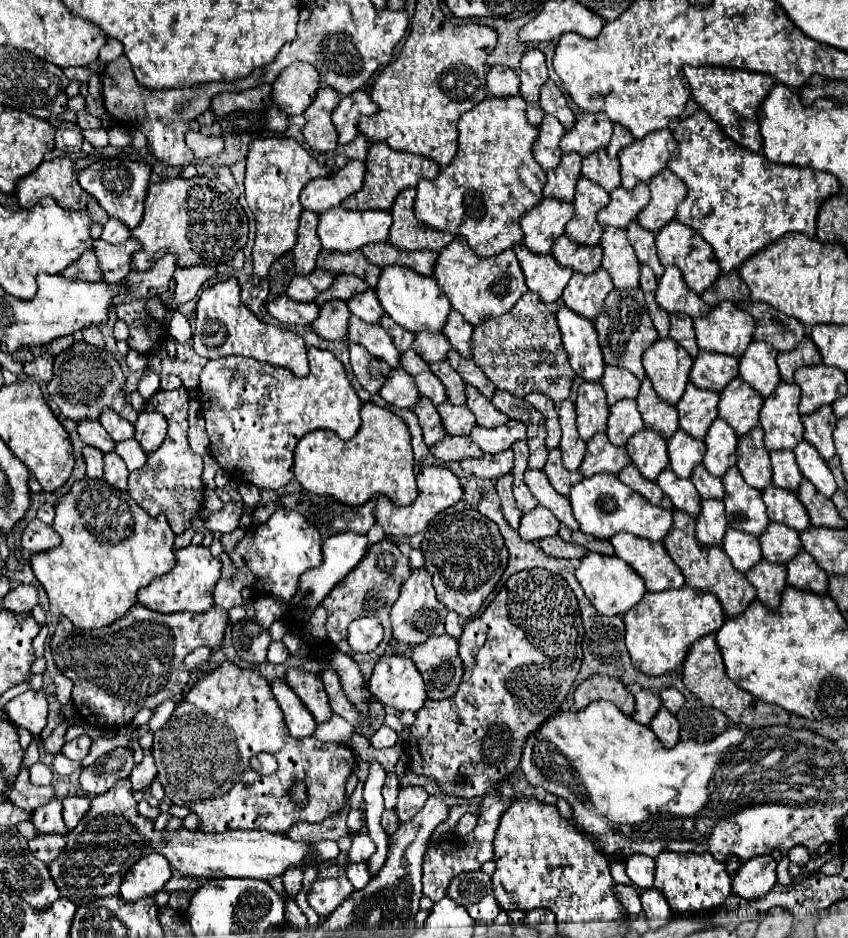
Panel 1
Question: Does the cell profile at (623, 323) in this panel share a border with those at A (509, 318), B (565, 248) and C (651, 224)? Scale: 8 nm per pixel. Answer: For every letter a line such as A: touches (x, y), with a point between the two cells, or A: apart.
A: apart
B: apart
C: apart

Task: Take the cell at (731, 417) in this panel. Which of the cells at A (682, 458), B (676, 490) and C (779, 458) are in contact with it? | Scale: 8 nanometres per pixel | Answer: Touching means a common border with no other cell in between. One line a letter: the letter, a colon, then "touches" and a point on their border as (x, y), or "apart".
A: apart
B: apart
C: apart

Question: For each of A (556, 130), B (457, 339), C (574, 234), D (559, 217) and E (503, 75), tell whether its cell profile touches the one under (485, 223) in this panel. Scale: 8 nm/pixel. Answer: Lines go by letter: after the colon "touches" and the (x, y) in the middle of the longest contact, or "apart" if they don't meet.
A: touches (532, 152)
B: apart
C: apart
D: touches (522, 214)
E: touches (504, 96)

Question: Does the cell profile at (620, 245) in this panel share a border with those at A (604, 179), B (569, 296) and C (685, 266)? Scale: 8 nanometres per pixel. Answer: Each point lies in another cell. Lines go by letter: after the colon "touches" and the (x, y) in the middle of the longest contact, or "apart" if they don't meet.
A: apart
B: touches (608, 274)
C: apart

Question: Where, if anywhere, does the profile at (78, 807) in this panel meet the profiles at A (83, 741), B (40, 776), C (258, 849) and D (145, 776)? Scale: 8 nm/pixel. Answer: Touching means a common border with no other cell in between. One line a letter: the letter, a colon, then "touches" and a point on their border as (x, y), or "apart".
A: apart
B: apart
C: touches (84, 816)
D: apart

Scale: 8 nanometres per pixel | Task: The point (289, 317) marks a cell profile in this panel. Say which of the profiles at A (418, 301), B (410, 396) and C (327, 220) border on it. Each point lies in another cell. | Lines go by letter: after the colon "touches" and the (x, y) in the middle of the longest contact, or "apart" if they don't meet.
A: apart
B: apart
C: apart

